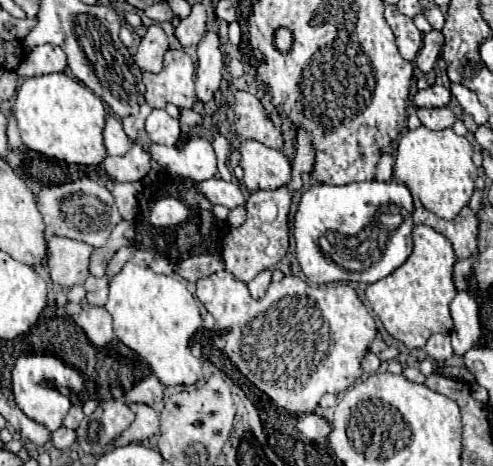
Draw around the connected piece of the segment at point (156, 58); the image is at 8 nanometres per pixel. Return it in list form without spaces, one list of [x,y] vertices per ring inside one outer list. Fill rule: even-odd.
[[[151,25],[139,43],[139,49],[135,53],[135,63],[143,71],[159,73],[163,67],[163,55],[167,49],[169,49],[169,37],[159,25]]]

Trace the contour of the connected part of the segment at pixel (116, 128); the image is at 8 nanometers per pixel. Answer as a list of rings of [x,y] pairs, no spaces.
[[[107,115],[107,125],[103,131],[103,137],[105,137],[107,155],[125,155],[133,145],[133,141],[125,135],[121,121],[111,115]]]

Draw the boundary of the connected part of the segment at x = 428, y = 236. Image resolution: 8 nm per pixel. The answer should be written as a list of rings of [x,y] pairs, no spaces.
[[[427,225],[413,229],[413,253],[385,279],[367,287],[365,297],[379,315],[387,333],[405,343],[407,349],[421,349],[433,333],[451,333],[453,319],[449,303],[457,295],[453,285],[455,253],[445,235]]]

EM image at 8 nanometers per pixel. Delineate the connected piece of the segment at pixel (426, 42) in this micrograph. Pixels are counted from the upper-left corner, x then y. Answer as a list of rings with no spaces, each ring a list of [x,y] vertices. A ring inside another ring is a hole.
[[[431,29],[429,33],[425,33],[425,37],[423,37],[423,47],[421,47],[421,51],[417,53],[417,59],[415,59],[415,65],[417,65],[419,71],[429,73],[429,71],[435,67],[437,57],[439,57],[439,53],[441,53],[443,41],[445,41],[445,37],[443,37],[443,33],[437,31],[437,29]]]

